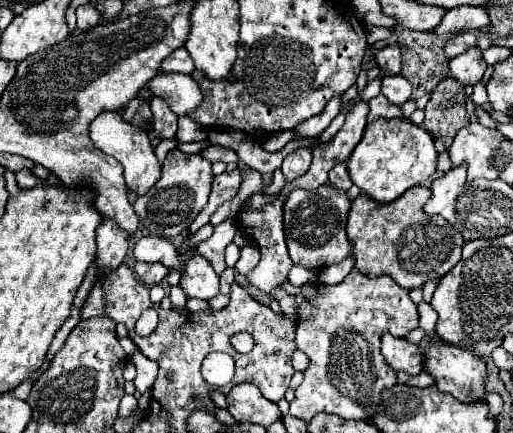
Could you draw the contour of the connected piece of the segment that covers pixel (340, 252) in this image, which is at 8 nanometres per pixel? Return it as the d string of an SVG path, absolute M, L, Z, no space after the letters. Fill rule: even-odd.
M324 184L318 190L294 190L284 204L284 232L288 252L294 264L300 264L308 270L322 270L326 266L342 262L350 254L350 242L346 236L346 216L350 210L350 200L344 190ZM326 208L326 220L324 216Z

